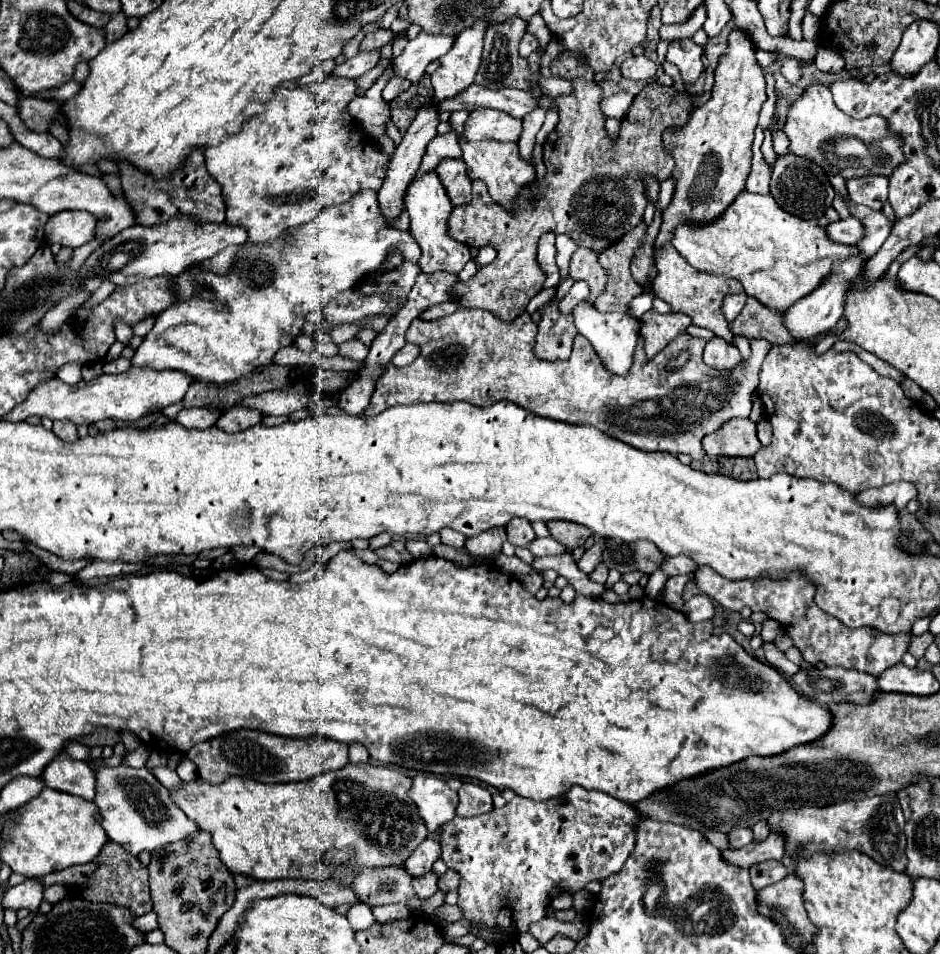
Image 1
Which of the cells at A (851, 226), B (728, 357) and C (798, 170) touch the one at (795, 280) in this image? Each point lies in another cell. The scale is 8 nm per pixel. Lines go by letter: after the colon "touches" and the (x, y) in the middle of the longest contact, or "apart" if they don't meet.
A: touches (837, 241)
B: apart
C: touches (790, 213)

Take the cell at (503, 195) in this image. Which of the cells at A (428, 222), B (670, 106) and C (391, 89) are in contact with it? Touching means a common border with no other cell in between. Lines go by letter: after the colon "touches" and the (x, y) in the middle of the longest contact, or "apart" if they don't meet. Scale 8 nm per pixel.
A: apart
B: touches (493, 200)
C: apart

